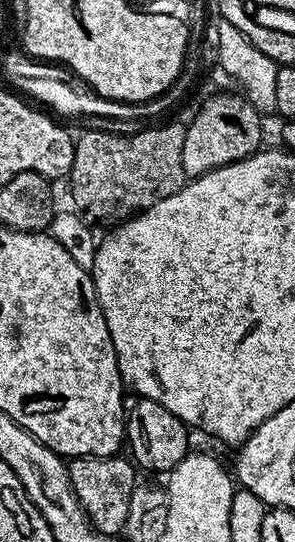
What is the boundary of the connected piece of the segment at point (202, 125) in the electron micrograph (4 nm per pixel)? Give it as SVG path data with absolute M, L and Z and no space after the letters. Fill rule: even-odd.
M213 94L197 110L193 119L188 119L183 140L183 172L186 179L202 178L207 172L235 164L262 149L262 115L258 114L244 94Z

